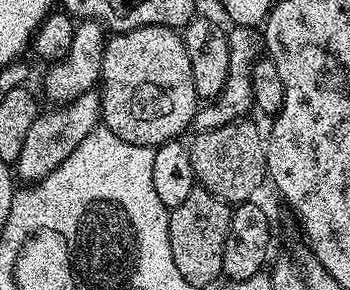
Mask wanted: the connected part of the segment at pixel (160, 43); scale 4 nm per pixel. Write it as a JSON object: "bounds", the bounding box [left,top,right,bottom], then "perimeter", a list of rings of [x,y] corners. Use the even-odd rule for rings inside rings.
{"bounds":[98,26,198,148],"perimeter":[[[139,26],[133,31],[113,33],[104,44],[98,93],[103,125],[114,136],[122,136],[130,144],[153,148],[179,139],[180,133],[191,127],[198,109],[194,72],[190,72],[190,56],[183,37],[175,29],[160,26]]]}

